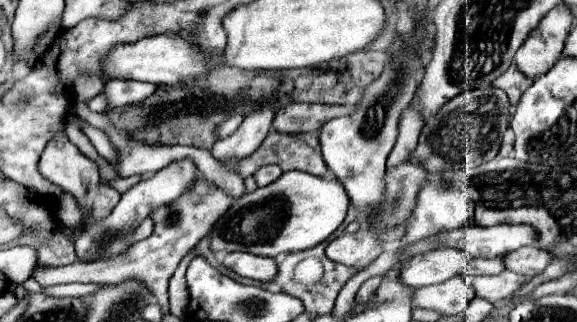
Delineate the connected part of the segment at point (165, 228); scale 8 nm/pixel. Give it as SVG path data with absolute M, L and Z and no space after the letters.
M196 178L190 186L188 192L184 192L180 198L174 202L154 208L152 220L154 220L154 232L150 238L142 240L140 244L134 244L128 248L124 256L118 256L116 260L100 260L100 262L74 262L68 266L58 266L58 268L48 268L48 272L40 272L36 280L44 286L52 284L66 284L66 282L96 282L96 284L122 284L126 280L138 280L144 284L154 298L162 304L168 306L168 280L174 274L176 266L180 260L198 244L200 238L208 234L208 228L224 216L224 212L232 206L234 198L226 194L224 188L212 184L210 180Z

